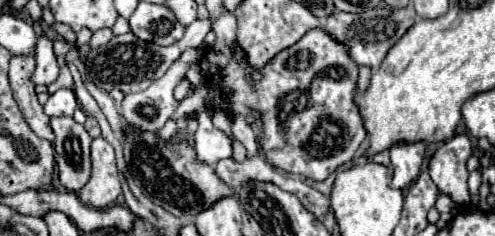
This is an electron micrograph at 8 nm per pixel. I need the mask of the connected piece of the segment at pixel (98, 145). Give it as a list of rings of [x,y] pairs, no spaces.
[[[96,138],[92,140],[92,176],[78,196],[86,206],[104,210],[114,204],[120,194],[122,186],[116,170],[114,148],[104,138]]]

